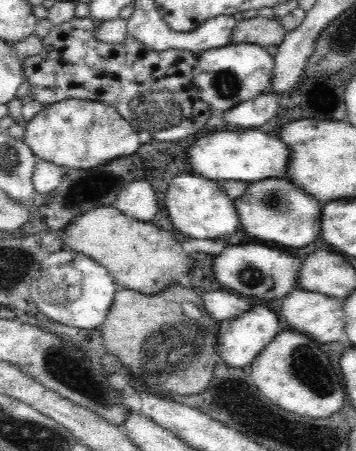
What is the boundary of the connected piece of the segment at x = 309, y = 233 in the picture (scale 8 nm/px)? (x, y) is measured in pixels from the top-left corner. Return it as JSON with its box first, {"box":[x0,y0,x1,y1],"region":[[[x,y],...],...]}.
{"box":[233,179,323,248],"region":[[[265,179],[249,183],[244,196],[233,202],[244,232],[262,240],[264,244],[272,242],[270,246],[278,244],[278,246],[302,248],[318,240],[321,234],[320,212],[323,206],[320,206],[312,195],[302,190],[292,184],[292,181],[284,179]]]}

